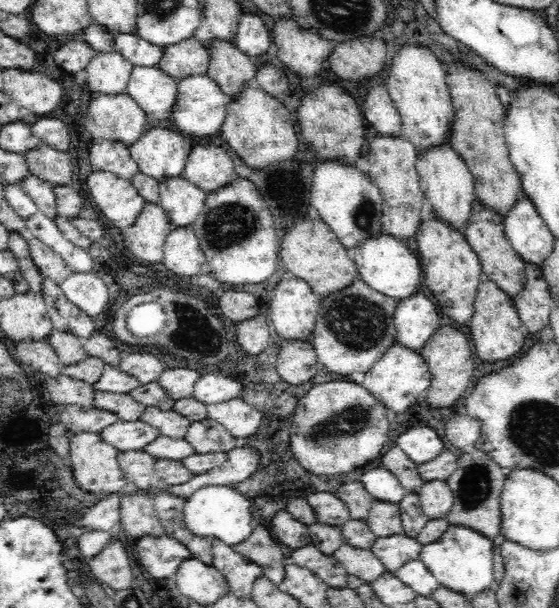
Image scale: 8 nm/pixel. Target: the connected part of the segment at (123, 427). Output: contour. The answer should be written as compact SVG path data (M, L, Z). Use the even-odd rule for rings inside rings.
M117 421L98 434L118 451L139 451L161 437L161 432L139 421Z

